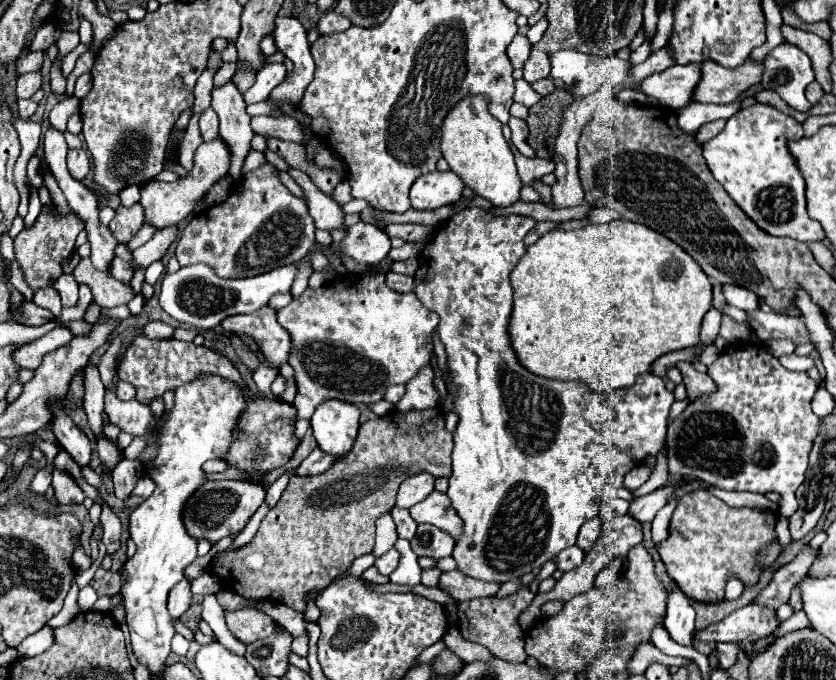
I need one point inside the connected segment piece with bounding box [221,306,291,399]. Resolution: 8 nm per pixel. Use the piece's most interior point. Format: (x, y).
(273, 340)

